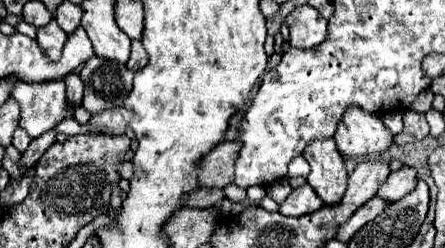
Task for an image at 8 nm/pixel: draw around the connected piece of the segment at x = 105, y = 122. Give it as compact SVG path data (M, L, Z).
M113 107L113 109L105 109L101 113L93 113L87 125L91 129L99 129L109 135L125 135L125 129L129 127L133 115L135 113L127 111L125 107Z

